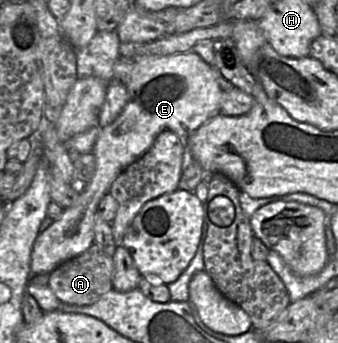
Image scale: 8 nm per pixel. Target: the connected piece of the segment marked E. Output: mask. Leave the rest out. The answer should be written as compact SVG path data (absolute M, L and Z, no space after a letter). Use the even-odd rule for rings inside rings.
M193 52L138 58L132 71L131 80L127 85L127 103L124 109L113 123L99 129L92 152L96 160L94 176L85 185L84 190L79 193L74 205L64 209L61 217L54 220L35 239L30 262L32 275L50 274L57 267L86 251L94 243L94 225L99 203L106 194L109 194L111 185L120 173L143 156L163 131L177 134L186 141L193 132L221 113L221 98L222 89L216 79L216 72Z

